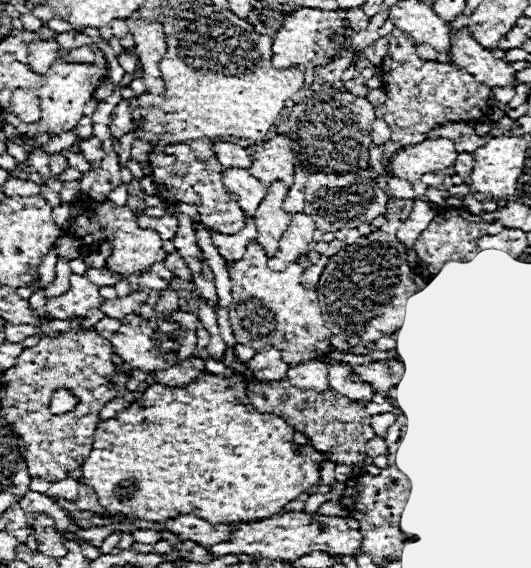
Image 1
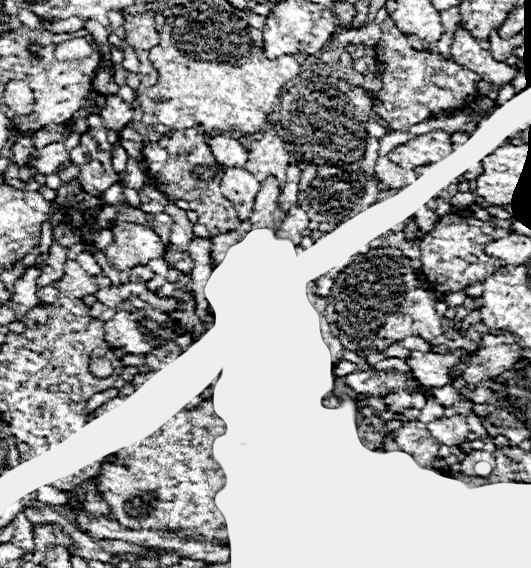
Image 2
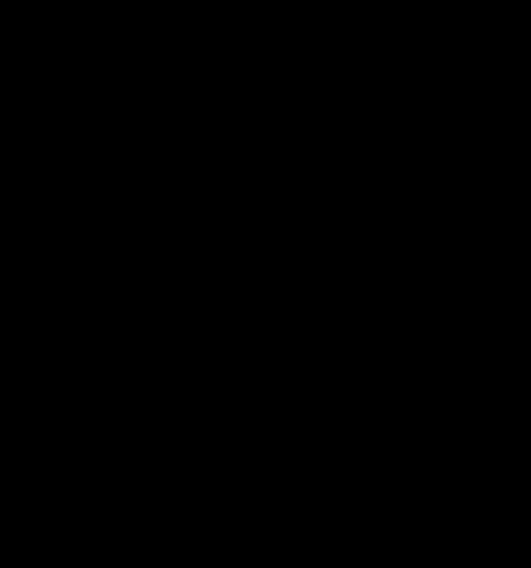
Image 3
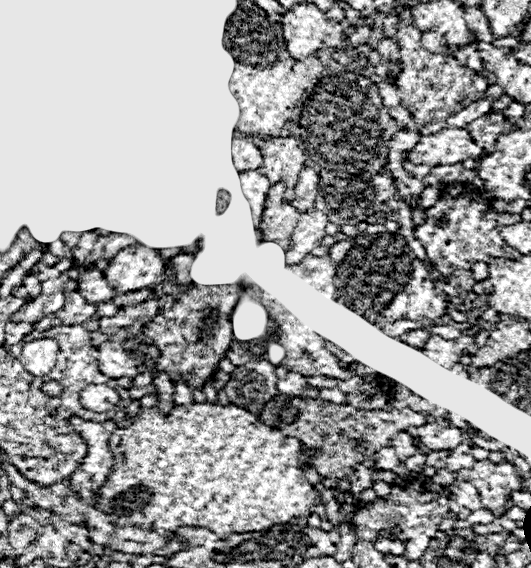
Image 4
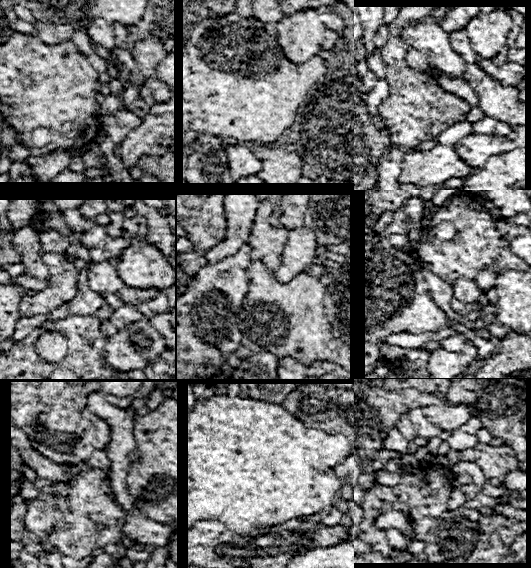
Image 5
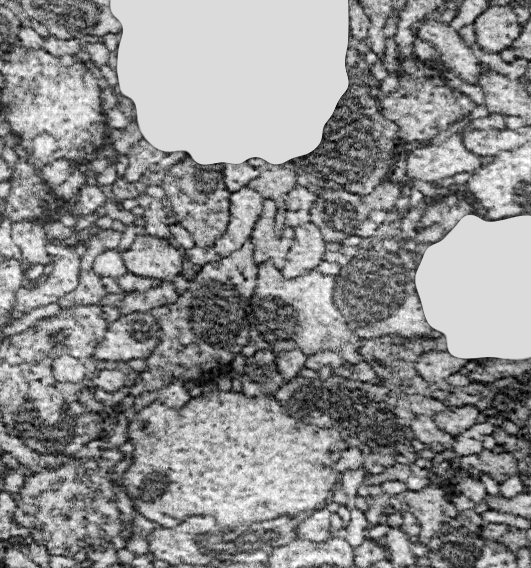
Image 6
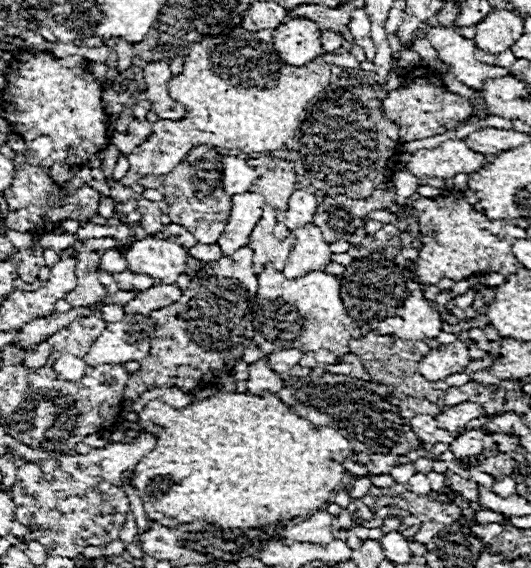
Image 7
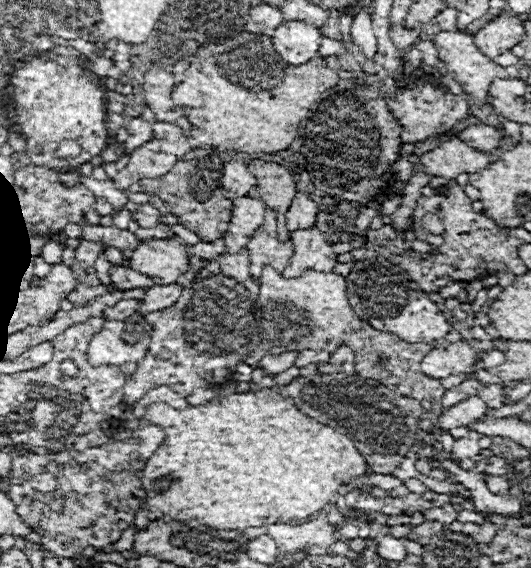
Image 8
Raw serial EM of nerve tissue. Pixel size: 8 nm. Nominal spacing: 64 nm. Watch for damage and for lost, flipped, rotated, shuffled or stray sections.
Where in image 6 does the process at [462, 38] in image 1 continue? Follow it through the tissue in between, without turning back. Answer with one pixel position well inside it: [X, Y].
[504, 97]

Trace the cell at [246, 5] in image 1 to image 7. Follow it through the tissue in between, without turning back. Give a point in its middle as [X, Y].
[268, 16]

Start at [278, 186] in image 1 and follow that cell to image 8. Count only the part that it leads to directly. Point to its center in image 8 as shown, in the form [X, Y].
[265, 249]

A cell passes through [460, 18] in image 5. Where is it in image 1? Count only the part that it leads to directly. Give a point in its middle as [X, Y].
[452, 3]

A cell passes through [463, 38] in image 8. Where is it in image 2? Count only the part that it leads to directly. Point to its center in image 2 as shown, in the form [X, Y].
[412, 13]

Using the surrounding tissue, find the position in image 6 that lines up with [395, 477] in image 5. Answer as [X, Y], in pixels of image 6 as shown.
[401, 482]

